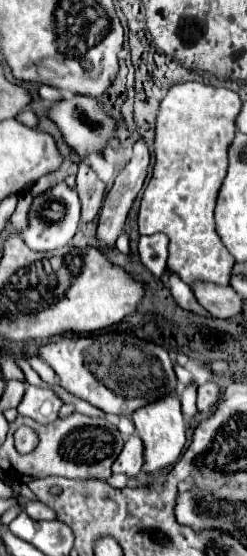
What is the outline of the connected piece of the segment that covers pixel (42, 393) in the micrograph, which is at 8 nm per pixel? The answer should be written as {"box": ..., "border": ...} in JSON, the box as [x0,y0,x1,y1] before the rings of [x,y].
{"box":[18,385,62,425],"border":[[[28,385],[24,399],[18,405],[18,413],[24,417],[32,417],[38,423],[48,425],[58,419],[60,405],[62,401],[50,389]]]}

